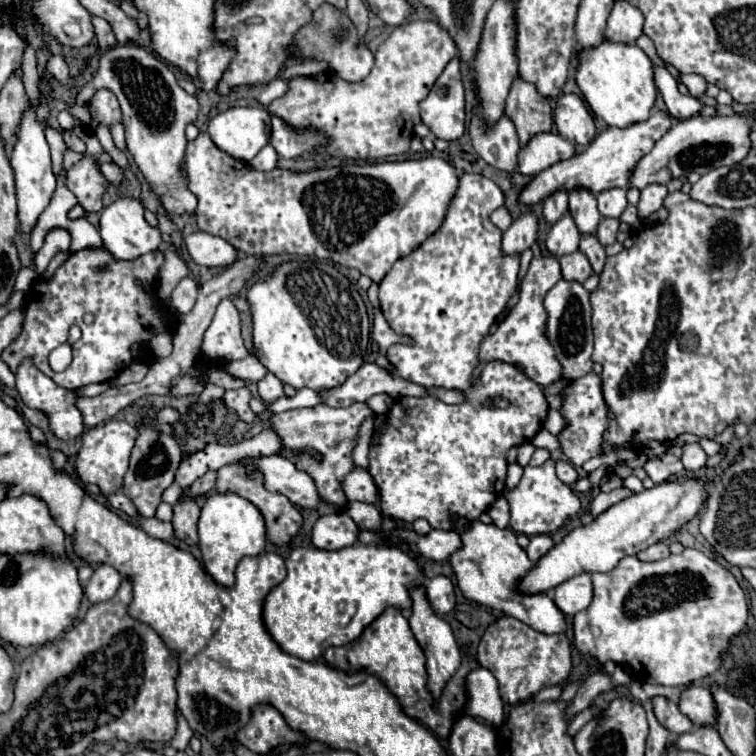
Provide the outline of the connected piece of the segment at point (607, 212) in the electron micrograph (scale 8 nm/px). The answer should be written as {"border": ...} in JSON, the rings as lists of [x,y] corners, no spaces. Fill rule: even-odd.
{"border":[[[607,189],[607,191],[601,191],[597,195],[597,203],[599,203],[599,213],[603,217],[619,219],[621,213],[625,211],[625,207],[627,207],[625,189]]]}

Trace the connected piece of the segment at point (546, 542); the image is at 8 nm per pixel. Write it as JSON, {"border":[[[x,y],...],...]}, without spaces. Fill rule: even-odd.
{"border":[[[533,535],[533,537],[531,537],[531,543],[529,543],[529,547],[527,547],[525,551],[527,551],[529,559],[531,559],[533,563],[537,563],[537,559],[539,559],[541,555],[545,555],[551,547],[553,547],[551,535]]]}

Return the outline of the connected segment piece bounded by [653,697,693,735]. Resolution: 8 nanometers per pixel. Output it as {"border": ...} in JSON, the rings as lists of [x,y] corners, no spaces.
{"border":[[[655,697],[653,699],[653,709],[655,709],[655,715],[657,715],[657,721],[669,731],[669,733],[675,733],[675,735],[681,735],[681,733],[687,733],[693,729],[693,723],[679,711],[679,707],[671,701],[667,701],[665,697]]]}

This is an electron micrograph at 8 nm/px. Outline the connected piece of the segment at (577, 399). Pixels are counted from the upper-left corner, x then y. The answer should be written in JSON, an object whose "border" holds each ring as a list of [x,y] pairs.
{"border":[[[587,373],[565,385],[561,391],[561,415],[565,419],[565,427],[559,431],[557,439],[563,455],[573,463],[573,467],[581,467],[593,455],[599,455],[603,443],[603,431],[607,429],[607,407],[601,393],[601,379],[595,373]]]}

